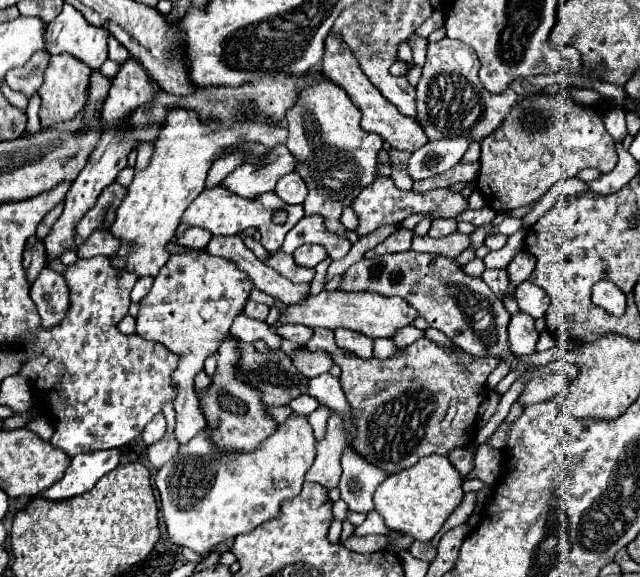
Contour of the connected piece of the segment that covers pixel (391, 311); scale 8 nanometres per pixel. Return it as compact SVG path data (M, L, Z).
M320 292L318 296L308 296L304 302L296 306L288 306L286 312L280 316L282 324L294 322L294 324L304 324L310 328L348 328L354 332L360 332L372 340L376 338L392 338L396 330L410 326L418 318L418 312L406 304L406 300L400 298L386 298L380 294L372 292Z

